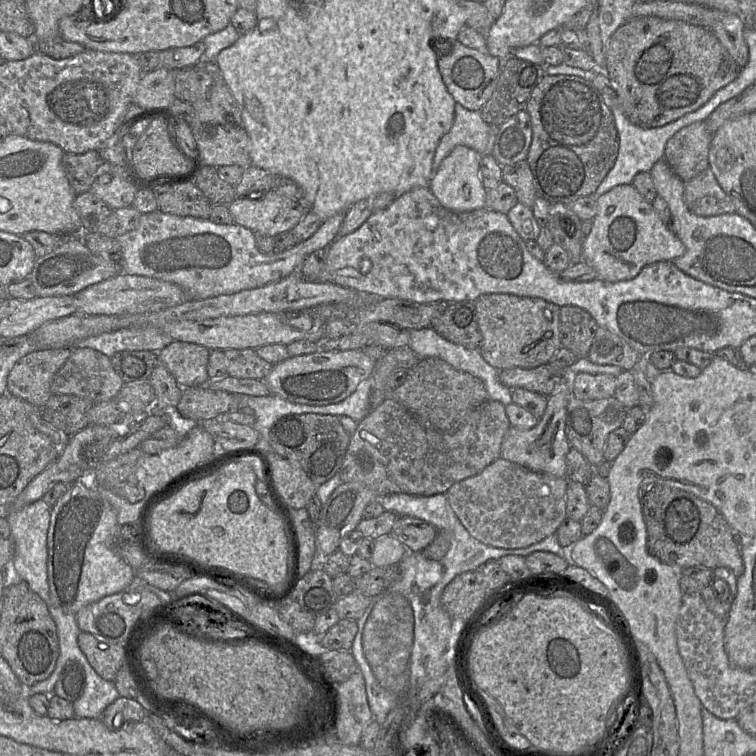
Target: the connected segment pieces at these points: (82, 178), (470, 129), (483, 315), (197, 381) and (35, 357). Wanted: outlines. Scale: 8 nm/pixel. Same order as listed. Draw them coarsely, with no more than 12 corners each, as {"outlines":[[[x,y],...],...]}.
{"outlines":[[[97,150],[64,153],[76,195],[90,190],[101,163]],[[456,102],[453,125],[440,139],[432,177],[458,145],[480,155],[488,150],[492,128],[479,111]],[[483,294],[478,348],[498,371],[549,363],[560,308]],[[173,341],[158,352],[181,387],[209,379],[210,350]],[[73,347],[18,360],[7,392],[40,408]]]}

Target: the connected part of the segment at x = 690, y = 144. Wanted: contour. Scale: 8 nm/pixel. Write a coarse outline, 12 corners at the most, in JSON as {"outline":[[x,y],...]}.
{"outline":[[706,122],[667,141],[663,159],[683,182],[709,167]]}

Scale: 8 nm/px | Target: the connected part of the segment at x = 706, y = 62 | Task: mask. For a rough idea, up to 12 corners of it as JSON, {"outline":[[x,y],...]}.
{"outline":[[631,18],[604,72],[633,124],[703,106],[741,71],[706,27]]}

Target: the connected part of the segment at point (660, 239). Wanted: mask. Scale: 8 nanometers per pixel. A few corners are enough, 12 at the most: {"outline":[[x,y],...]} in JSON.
{"outline":[[632,184],[596,198],[582,260],[607,282],[686,247]]}

